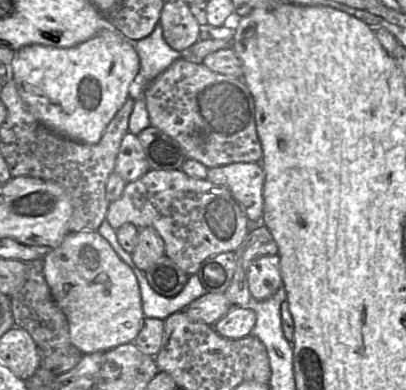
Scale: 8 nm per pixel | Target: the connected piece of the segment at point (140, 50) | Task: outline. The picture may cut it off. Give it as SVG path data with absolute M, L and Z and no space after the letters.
M160 23L150 35L134 44L140 59L140 70L130 84L129 97L136 101L143 98L145 89L157 76L181 58L181 53L165 42Z

